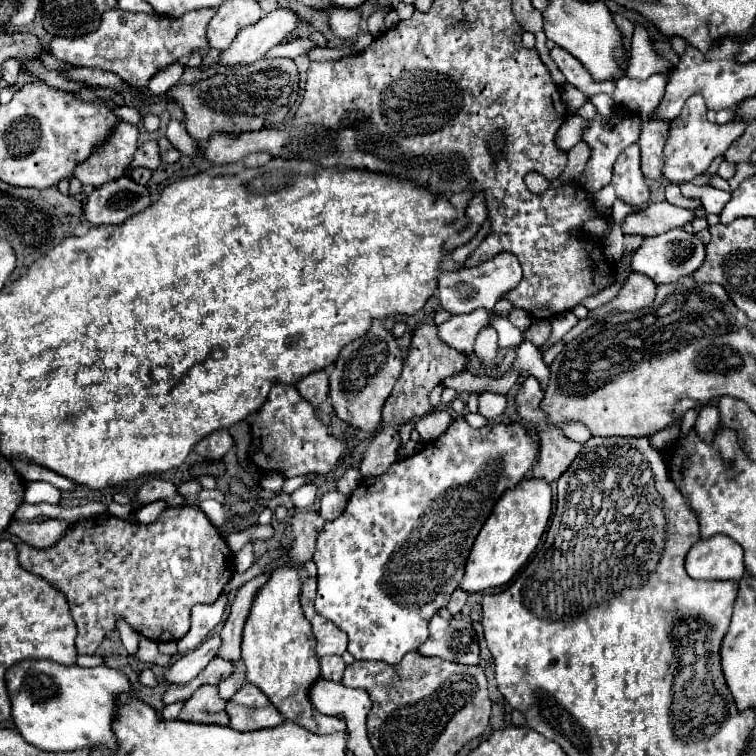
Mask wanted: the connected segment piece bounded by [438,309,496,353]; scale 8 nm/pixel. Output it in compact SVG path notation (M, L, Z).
M478 309L472 311L468 315L454 315L450 321L442 323L440 329L440 337L454 349L462 351L462 353L472 353L474 347L474 339L480 333L480 329L490 325L490 319L494 317L494 311L488 309Z

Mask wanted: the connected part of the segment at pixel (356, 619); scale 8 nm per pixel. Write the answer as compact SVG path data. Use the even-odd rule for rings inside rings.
M458 415L450 423L450 427L448 427L448 431L444 435L440 435L436 441L426 443L412 457L396 461L386 475L376 477L376 479L364 477L360 481L358 489L350 495L346 511L340 517L328 521L326 527L320 531L318 543L316 543L316 553L314 553L314 561L318 565L318 591L316 591L316 603L314 603L316 611L320 615L328 617L334 625L338 625L342 631L348 633L348 651L354 655L354 659L360 659L360 661L384 661L388 665L398 665L406 653L416 651L428 639L428 623L430 623L432 615L438 613L438 609L446 607L446 603L450 601L452 591L458 589L460 579L464 575L464 565L466 565L468 553L470 553L470 549L474 545L474 539L476 539L478 531L482 529L484 521L492 513L492 507L504 495L504 491L516 487L524 479L526 471L532 469L532 465L534 465L534 461L538 457L538 449L540 449L540 441L536 437L530 437L524 425L518 425L518 423L510 423L510 425L488 423L486 427L474 429L464 421L462 415Z

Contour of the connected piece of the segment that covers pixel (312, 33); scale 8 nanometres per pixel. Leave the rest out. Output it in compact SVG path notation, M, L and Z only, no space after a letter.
M298 19L300 23L298 23L298 29L294 31L294 33L290 33L288 35L288 41L292 41L292 39L298 39L298 37L310 37L310 39L314 39L320 47L326 43L326 39L322 37L322 33L318 33L306 19Z

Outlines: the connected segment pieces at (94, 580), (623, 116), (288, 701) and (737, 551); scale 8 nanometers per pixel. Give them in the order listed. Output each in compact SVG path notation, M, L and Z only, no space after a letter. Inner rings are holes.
M166 507L160 519L152 525L138 521L124 521L110 513L100 517L78 519L70 529L48 549L36 549L28 543L16 543L18 563L54 587L60 587L68 597L70 613L78 627L76 651L82 655L94 655L102 639L116 629L116 623L124 619L142 637L154 641L178 641L190 631L190 609L196 603L214 603L234 571L232 553L218 529L198 507Z
M616 105L616 107L612 109L608 121L602 119L600 115L596 115L594 119L588 119L588 121L586 121L586 125L584 125L584 129L582 129L582 139L588 143L588 147L590 147L590 151L592 151L592 153L590 153L590 159L588 159L588 163L586 163L586 169L584 169L582 175L580 175L580 183L582 183L582 187L584 187L586 191L596 193L596 191L600 191L602 187L610 185L614 161L618 159L618 155L620 155L628 145L638 143L638 139L640 139L640 123L642 123L642 121L640 121L640 115L638 115L636 111L630 111L630 109L624 107L624 105Z
M286 563L280 565L276 569L272 569L268 581L258 589L252 607L250 607L250 615L246 619L244 625L244 635L242 635L242 661L246 665L246 679L250 683L254 683L256 687L260 687L266 697L270 697L270 701L274 703L274 707L290 721L306 727L310 733L344 733L346 731L346 723L342 723L342 719L338 717L328 717L322 715L318 711L314 711L310 697L308 697L308 689L314 683L314 679L318 679L318 657L314 653L314 645L316 639L312 635L312 625L306 621L306 617L302 615L302 607L300 607L300 577L294 565Z
M726 535L700 539L686 555L686 571L692 579L740 579L744 575L742 555L742 547Z

